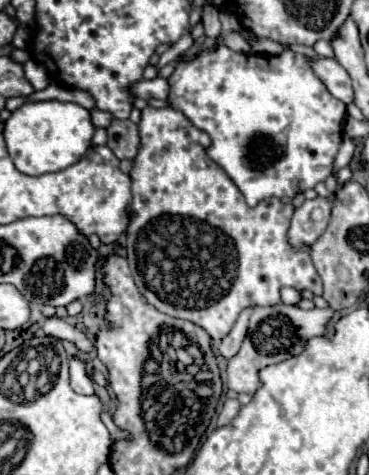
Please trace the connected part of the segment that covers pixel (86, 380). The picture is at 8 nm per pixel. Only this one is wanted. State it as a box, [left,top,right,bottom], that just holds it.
[70,358,94,394]

